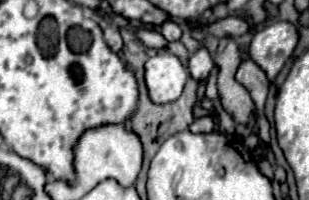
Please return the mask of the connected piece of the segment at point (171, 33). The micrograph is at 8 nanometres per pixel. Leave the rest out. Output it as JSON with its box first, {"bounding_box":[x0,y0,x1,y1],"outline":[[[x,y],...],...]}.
{"bounding_box":[161,20,183,42],"outline":[[[169,20],[169,22],[165,22],[165,24],[161,26],[161,34],[163,34],[169,42],[175,42],[175,40],[181,40],[183,30],[181,30],[181,26],[179,26],[177,22]]]}

